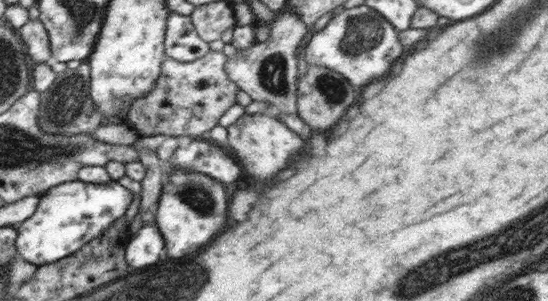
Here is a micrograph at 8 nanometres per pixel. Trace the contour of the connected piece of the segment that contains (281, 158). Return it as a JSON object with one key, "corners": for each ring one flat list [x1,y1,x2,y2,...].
{"corners":[[266,113,243,114,233,124,226,127,227,141,224,148,230,150,234,158,238,158,246,168,246,174,252,180,268,182,276,172,280,172,288,160,302,152,304,140,285,125,282,120,276,119]]}

